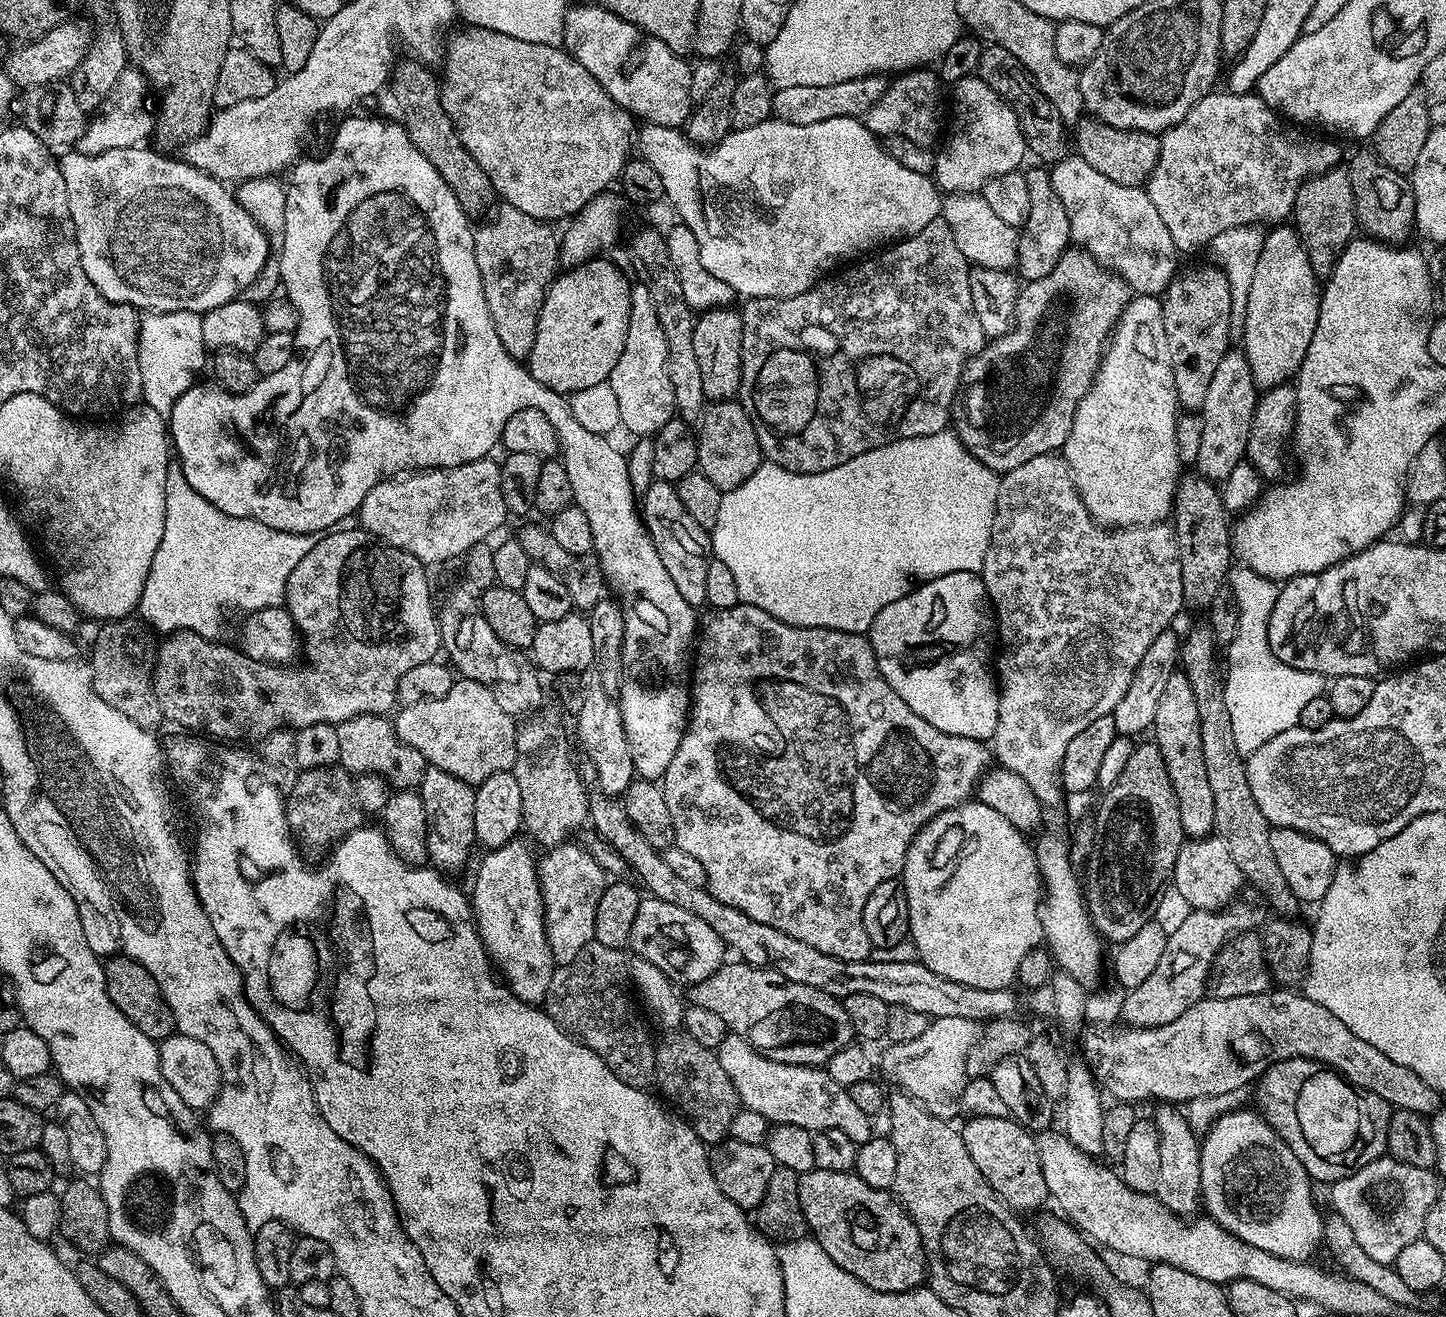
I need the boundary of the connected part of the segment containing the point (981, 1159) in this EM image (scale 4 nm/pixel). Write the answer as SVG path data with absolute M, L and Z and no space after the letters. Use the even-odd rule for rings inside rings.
M971 1117L962 1131L966 1150L974 1158L974 1166L986 1178L993 1192L1013 1213L1032 1212L1049 1199L1046 1178L1042 1178L1042 1162L1037 1137L1015 1119ZM1016 1211L1016 1212L1015 1212Z

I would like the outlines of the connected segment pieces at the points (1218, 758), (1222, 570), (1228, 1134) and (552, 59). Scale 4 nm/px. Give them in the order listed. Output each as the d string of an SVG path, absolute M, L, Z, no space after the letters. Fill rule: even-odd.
M1211 623L1196 624L1188 633L1183 633L1180 664L1186 678L1190 678L1190 686L1194 686L1194 698L1198 705L1198 718L1202 726L1202 758L1206 761L1210 791L1214 794L1215 831L1226 842L1230 858L1234 858L1234 862L1238 862L1244 871L1245 881L1257 888L1253 889L1266 899L1271 911L1280 918L1295 917L1295 912L1302 908L1301 901L1290 890L1278 866L1278 858L1274 858L1274 846L1270 846L1272 828L1262 810L1258 810L1254 794L1250 794L1246 758L1234 742L1230 710L1226 710L1225 682L1219 677L1222 671L1221 657Z
M1199 474L1191 475L1183 475L1177 485L1172 524L1179 542L1185 607L1188 610L1206 610L1216 602L1214 600L1223 582L1225 585L1232 568L1234 553L1231 525L1229 513L1217 485Z
M1259 1111L1228 1112L1212 1128L1212 1158L1216 1167L1228 1164L1228 1177L1224 1184L1232 1188L1233 1200L1224 1204L1218 1213L1220 1225L1250 1246L1258 1246L1278 1258L1308 1262L1313 1259L1316 1247L1324 1244L1325 1217L1316 1209L1312 1197L1314 1181L1298 1162L1294 1150L1265 1122Z
M475 26L465 27L465 32L453 31L446 40L446 47L442 52L442 83L440 85L440 97L446 114L454 122L458 134L462 138L462 146L486 170L486 174L492 183L492 191L501 201L512 206L518 206L524 214L530 214L530 218L545 222L567 221L575 217L577 212L582 211L594 199L595 196L607 193L611 184L615 185L620 178L620 171L628 164L634 152L634 137L638 132L638 124L632 113L627 112L622 106L618 106L606 94L606 90L582 66L578 60L563 47L554 44L535 44L534 42L522 42L522 38L510 38L510 34L500 34L498 30L488 30Z

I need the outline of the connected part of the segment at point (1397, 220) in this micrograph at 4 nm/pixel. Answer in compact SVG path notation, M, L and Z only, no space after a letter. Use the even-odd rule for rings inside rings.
M1375 151L1360 152L1353 158L1348 168L1348 177L1354 186L1354 198L1356 199L1356 223L1362 229L1365 237L1381 241L1393 246L1405 243L1408 235L1413 235L1416 223L1416 199L1412 193L1412 186L1407 175L1395 172L1386 162L1382 162Z

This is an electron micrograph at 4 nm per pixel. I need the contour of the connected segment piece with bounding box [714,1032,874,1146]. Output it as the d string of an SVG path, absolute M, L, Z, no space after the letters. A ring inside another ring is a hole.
M733 1032L722 1038L714 1051L718 1062L722 1062L722 1070L726 1070L730 1082L734 1082L741 1105L758 1110L758 1114L765 1116L773 1125L794 1124L813 1134L822 1130L842 1130L842 1134L850 1134L858 1146L865 1144L874 1134L870 1116L854 1102L849 1089L834 1082L823 1067L811 1068L771 1060Z

